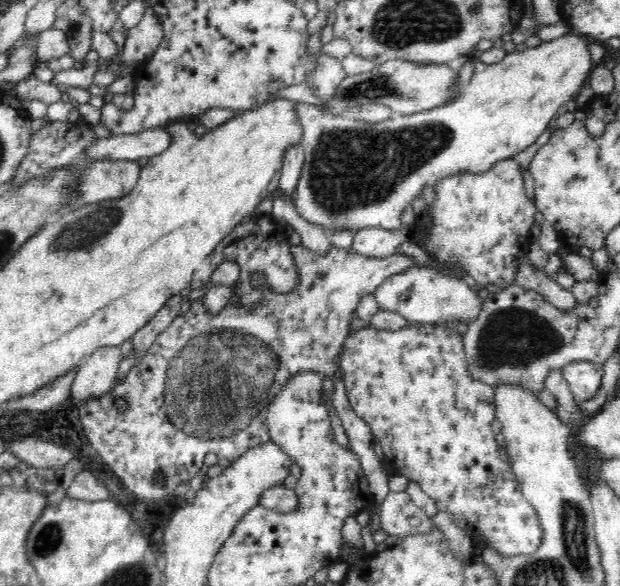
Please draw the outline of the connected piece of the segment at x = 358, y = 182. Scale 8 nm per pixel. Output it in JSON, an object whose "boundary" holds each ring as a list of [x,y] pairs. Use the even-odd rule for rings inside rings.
{"boundary":[[[565,35],[561,39],[555,41],[541,42],[539,47],[528,48],[522,46],[518,51],[511,52],[495,64],[485,64],[479,60],[478,55],[475,54],[475,48],[469,53],[470,62],[474,65],[474,73],[470,81],[460,87],[459,95],[451,101],[445,103],[441,107],[433,108],[431,111],[425,110],[417,112],[408,116],[394,115],[388,120],[379,123],[367,123],[362,120],[349,121],[345,117],[335,116],[333,114],[319,113],[317,106],[311,103],[299,103],[299,120],[301,125],[305,125],[305,137],[303,137],[303,155],[305,156],[305,163],[299,178],[298,186],[295,190],[294,205],[297,213],[313,225],[320,225],[328,234],[334,232],[341,232],[342,230],[351,230],[352,233],[357,232],[367,227],[383,228],[386,231],[397,231],[402,227],[402,214],[411,208],[411,204],[415,201],[415,197],[419,197],[423,193],[423,187],[437,182],[439,178],[455,170],[471,170],[471,172],[480,172],[486,170],[493,162],[501,159],[509,159],[515,157],[521,151],[525,151],[529,145],[535,143],[539,139],[539,135],[547,129],[551,119],[561,112],[560,108],[565,105],[567,101],[575,99],[584,86],[587,86],[587,79],[595,63],[591,61],[589,55],[589,39],[583,35]],[[329,147],[333,147],[333,153],[317,153],[317,151],[327,151]]]}

